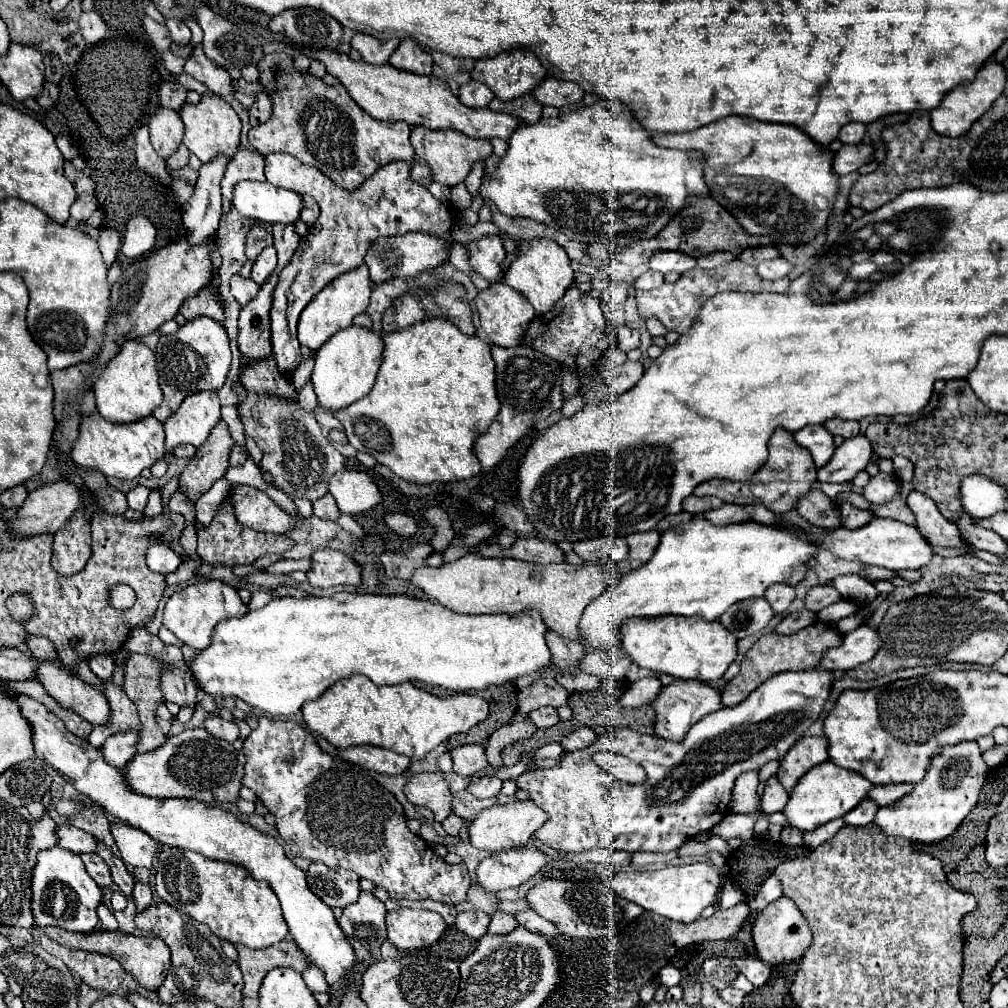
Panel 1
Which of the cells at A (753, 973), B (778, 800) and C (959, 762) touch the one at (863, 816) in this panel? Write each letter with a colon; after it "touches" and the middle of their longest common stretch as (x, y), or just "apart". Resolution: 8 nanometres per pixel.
A: apart
B: apart
C: touches (875, 815)

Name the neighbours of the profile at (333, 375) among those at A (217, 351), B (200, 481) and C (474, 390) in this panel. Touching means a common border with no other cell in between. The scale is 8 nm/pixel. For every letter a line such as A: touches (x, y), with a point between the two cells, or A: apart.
A: apart
B: apart
C: touches (375, 377)

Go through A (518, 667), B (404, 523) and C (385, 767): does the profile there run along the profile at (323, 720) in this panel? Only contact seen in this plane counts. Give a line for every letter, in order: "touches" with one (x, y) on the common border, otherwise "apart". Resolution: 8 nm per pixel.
A: touches (353, 675)
B: apart
C: touches (378, 746)

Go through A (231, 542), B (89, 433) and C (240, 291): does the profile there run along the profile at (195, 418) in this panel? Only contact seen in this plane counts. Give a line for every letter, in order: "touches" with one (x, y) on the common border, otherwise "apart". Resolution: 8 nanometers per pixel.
A: apart
B: touches (163, 446)
C: apart

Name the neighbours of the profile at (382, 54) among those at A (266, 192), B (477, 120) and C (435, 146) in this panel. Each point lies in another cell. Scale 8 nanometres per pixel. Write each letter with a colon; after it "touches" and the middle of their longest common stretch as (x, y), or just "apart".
A: apart
B: touches (373, 63)
C: apart

